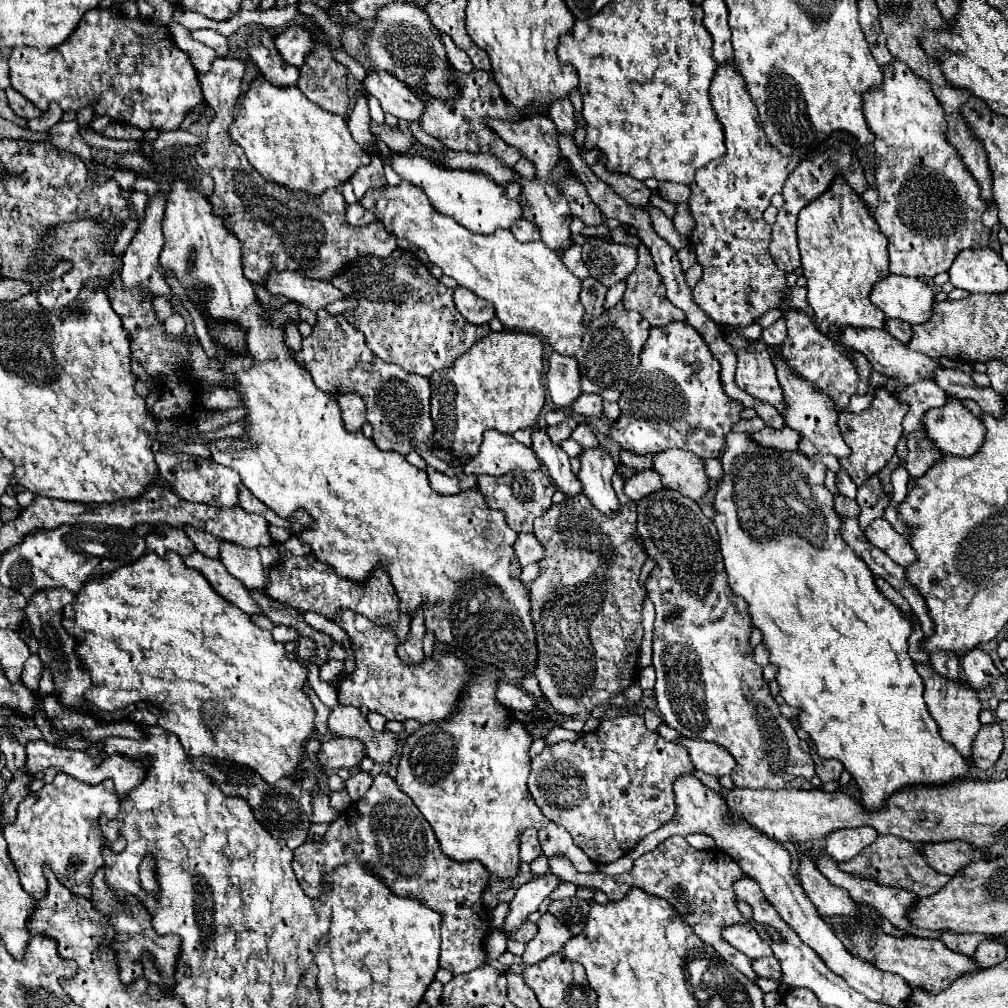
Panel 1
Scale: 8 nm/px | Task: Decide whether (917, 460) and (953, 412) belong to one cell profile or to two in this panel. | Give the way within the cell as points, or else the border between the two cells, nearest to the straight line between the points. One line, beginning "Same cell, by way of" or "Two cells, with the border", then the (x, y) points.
Two cells, with the border (923, 428), (925, 428), (928, 437), (932, 439), (932, 441), (935, 443), (935, 446), (941, 451), (941, 453)

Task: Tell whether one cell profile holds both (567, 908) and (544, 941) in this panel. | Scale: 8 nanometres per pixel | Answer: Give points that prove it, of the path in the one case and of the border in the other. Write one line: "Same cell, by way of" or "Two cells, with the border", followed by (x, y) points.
Two cells, with the border (548, 913), (554, 915), (560, 923), (567, 926), (573, 936)

